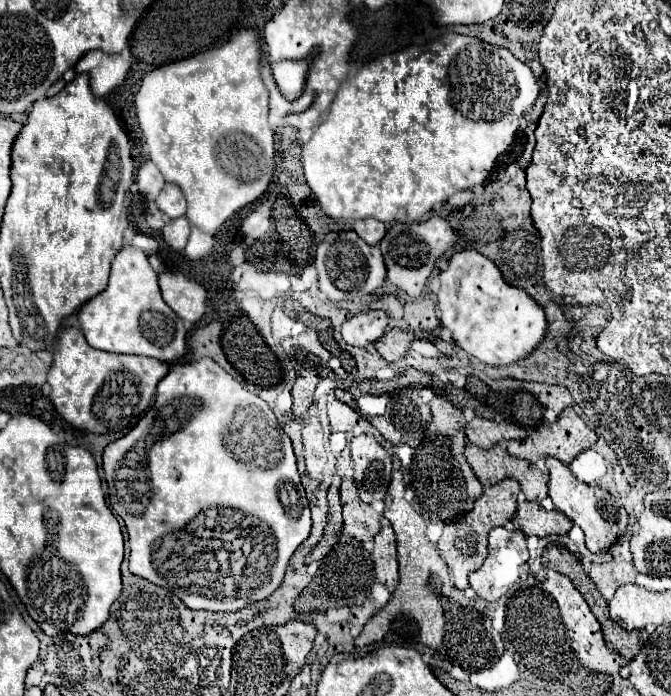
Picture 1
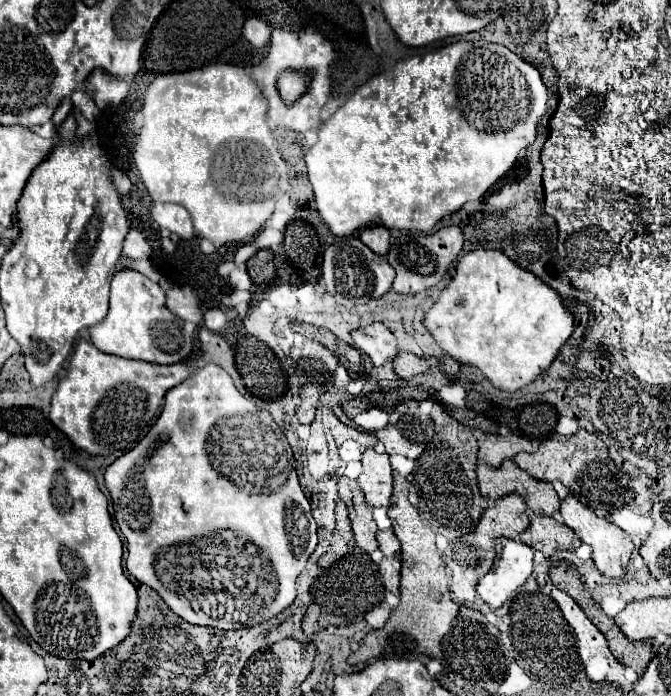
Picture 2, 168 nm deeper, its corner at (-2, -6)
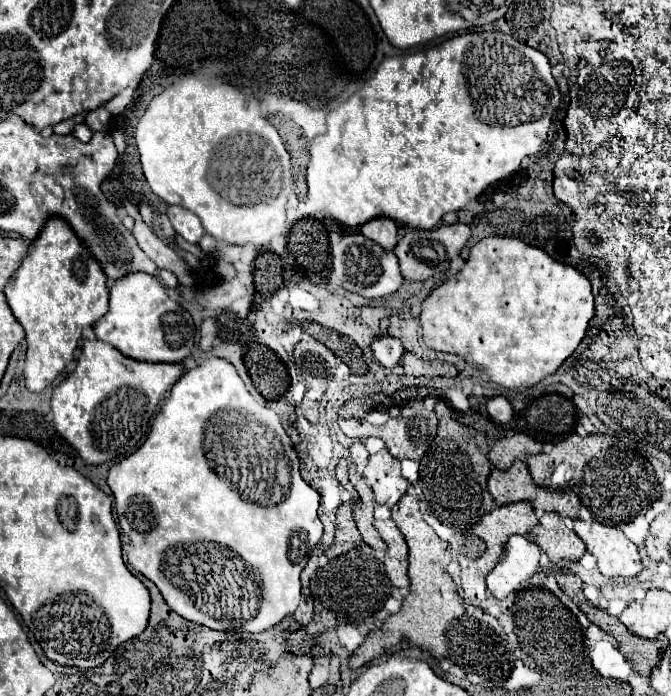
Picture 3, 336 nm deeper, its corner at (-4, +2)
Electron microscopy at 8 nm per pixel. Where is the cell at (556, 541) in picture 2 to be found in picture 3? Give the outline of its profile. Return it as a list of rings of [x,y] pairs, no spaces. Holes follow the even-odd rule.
[[[544,513],[538,525],[526,537],[536,543],[553,563],[563,558],[578,561],[586,551],[584,541],[564,525],[558,513]]]

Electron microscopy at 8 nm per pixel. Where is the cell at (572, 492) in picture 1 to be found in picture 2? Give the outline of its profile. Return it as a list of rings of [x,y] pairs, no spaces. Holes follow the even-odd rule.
[[[570,495],[568,499],[562,501],[562,507],[560,507],[560,513],[564,517],[564,523],[584,541],[592,547],[592,557],[594,557],[594,563],[598,563],[600,571],[612,579],[622,579],[624,573],[626,573],[626,563],[630,561],[630,555],[632,555],[632,541],[626,537],[626,533],[616,527],[614,523],[608,523],[606,519],[598,517],[592,509],[588,509],[586,505],[582,505],[578,499],[574,499],[574,495]]]

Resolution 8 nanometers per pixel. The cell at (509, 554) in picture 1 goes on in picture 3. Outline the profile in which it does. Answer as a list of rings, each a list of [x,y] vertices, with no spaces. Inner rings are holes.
[[[512,535],[506,543],[502,563],[496,565],[488,577],[486,585],[496,599],[508,597],[512,591],[520,589],[538,569],[540,547],[522,535]]]

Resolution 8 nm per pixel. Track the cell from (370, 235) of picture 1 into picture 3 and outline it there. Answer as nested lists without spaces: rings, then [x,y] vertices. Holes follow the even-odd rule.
[[[380,217],[380,219],[372,219],[366,225],[360,227],[362,235],[380,243],[384,249],[394,249],[396,245],[396,223],[388,217]]]

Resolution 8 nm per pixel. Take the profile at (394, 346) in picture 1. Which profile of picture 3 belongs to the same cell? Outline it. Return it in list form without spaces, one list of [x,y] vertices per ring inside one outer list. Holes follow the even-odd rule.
[[[404,353],[402,357],[402,367],[406,371],[406,375],[414,375],[414,377],[420,377],[420,375],[438,375],[446,377],[455,377],[458,374],[456,367],[453,364],[449,364],[444,361],[426,361],[426,359],[420,359],[416,357],[414,353]]]

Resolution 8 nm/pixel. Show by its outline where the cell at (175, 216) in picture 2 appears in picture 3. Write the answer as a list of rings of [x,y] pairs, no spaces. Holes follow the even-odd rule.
[[[168,205],[166,215],[168,215],[172,227],[176,229],[176,233],[180,233],[188,243],[198,243],[200,237],[204,235],[200,219],[196,215],[192,215],[192,211],[188,211],[184,207]]]

